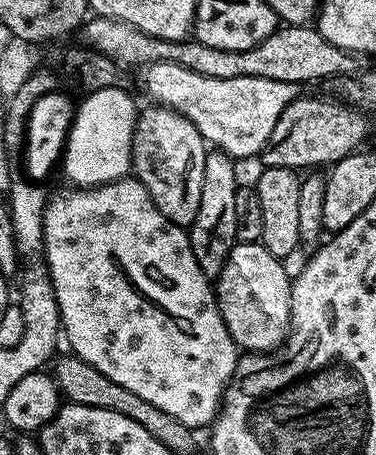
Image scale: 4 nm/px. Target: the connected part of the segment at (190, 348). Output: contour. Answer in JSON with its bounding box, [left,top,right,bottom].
[44,176,238,428]

